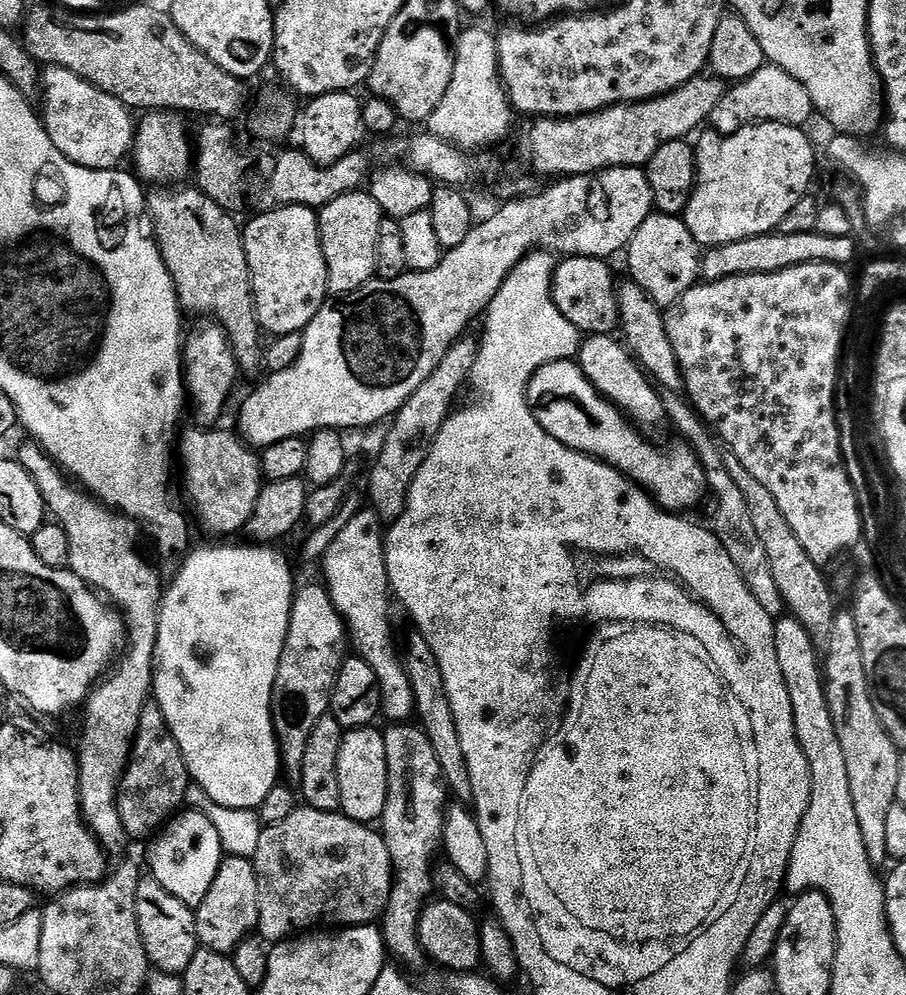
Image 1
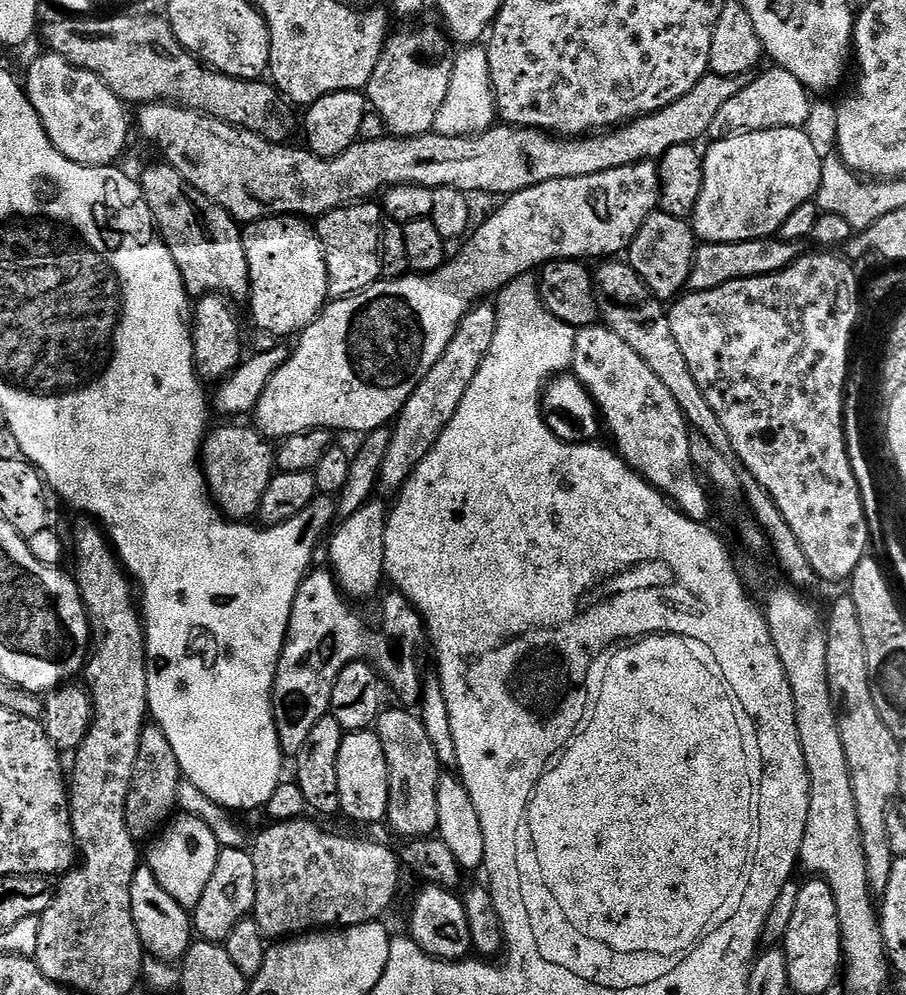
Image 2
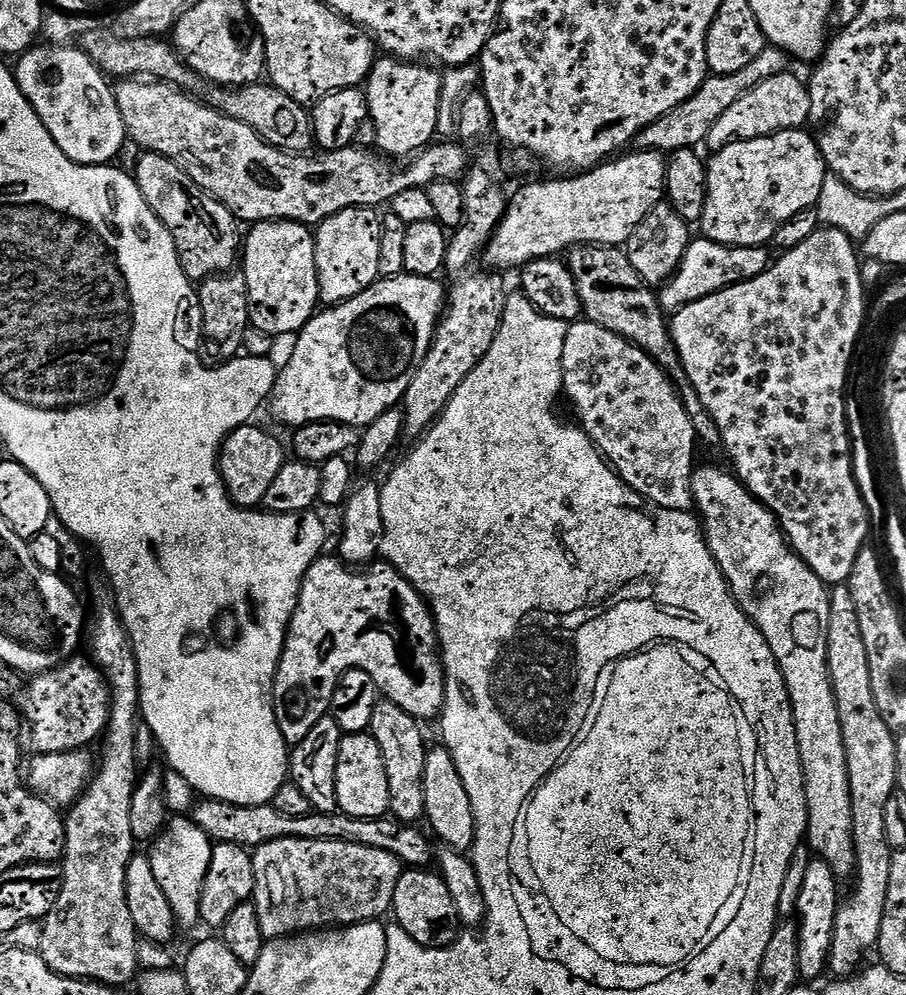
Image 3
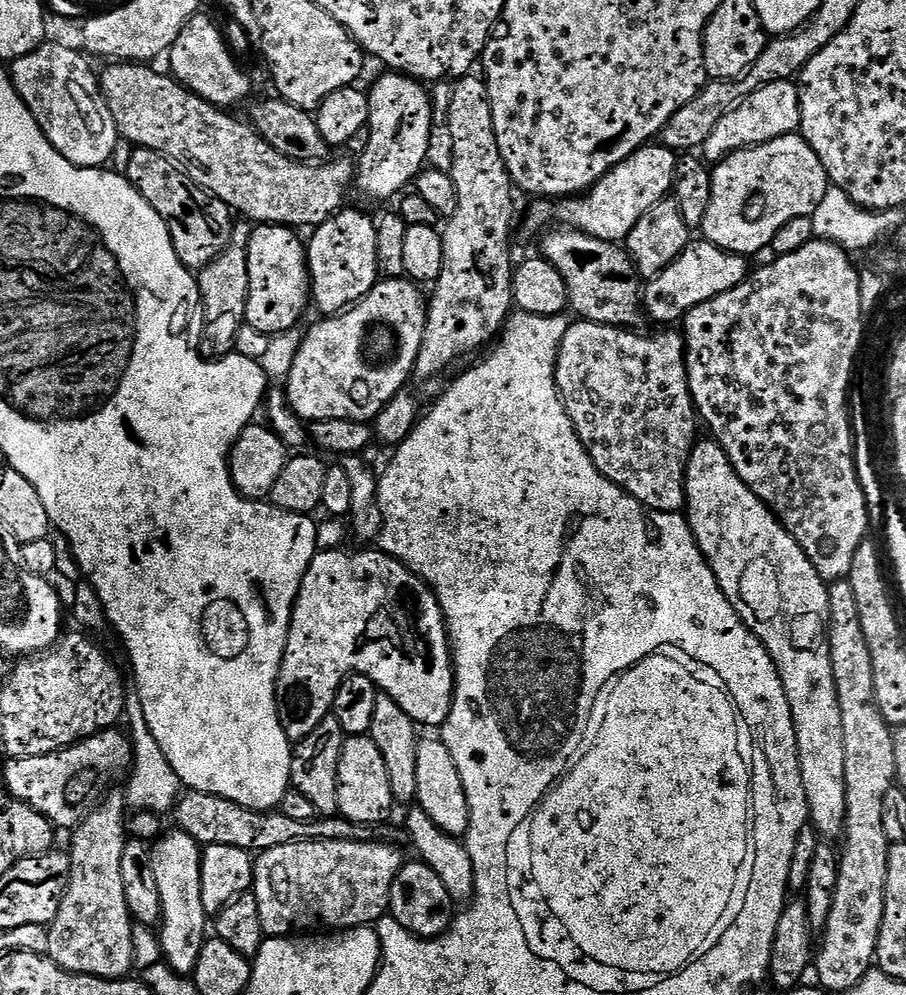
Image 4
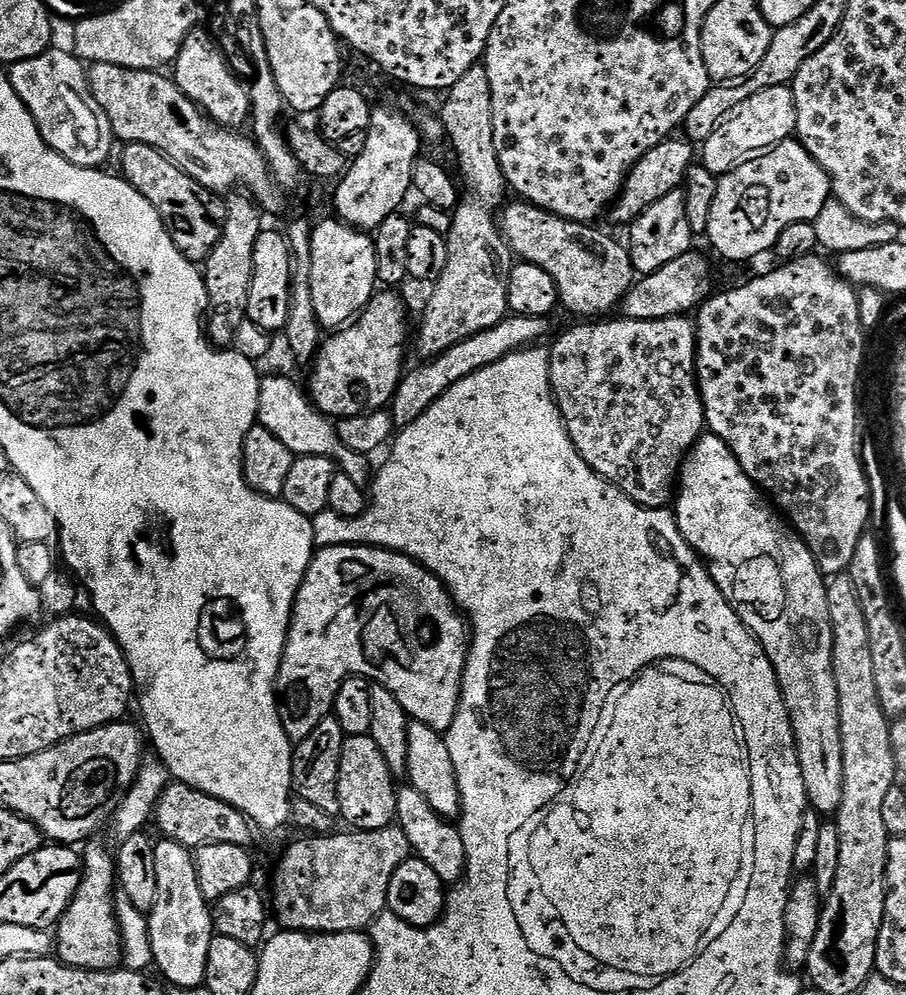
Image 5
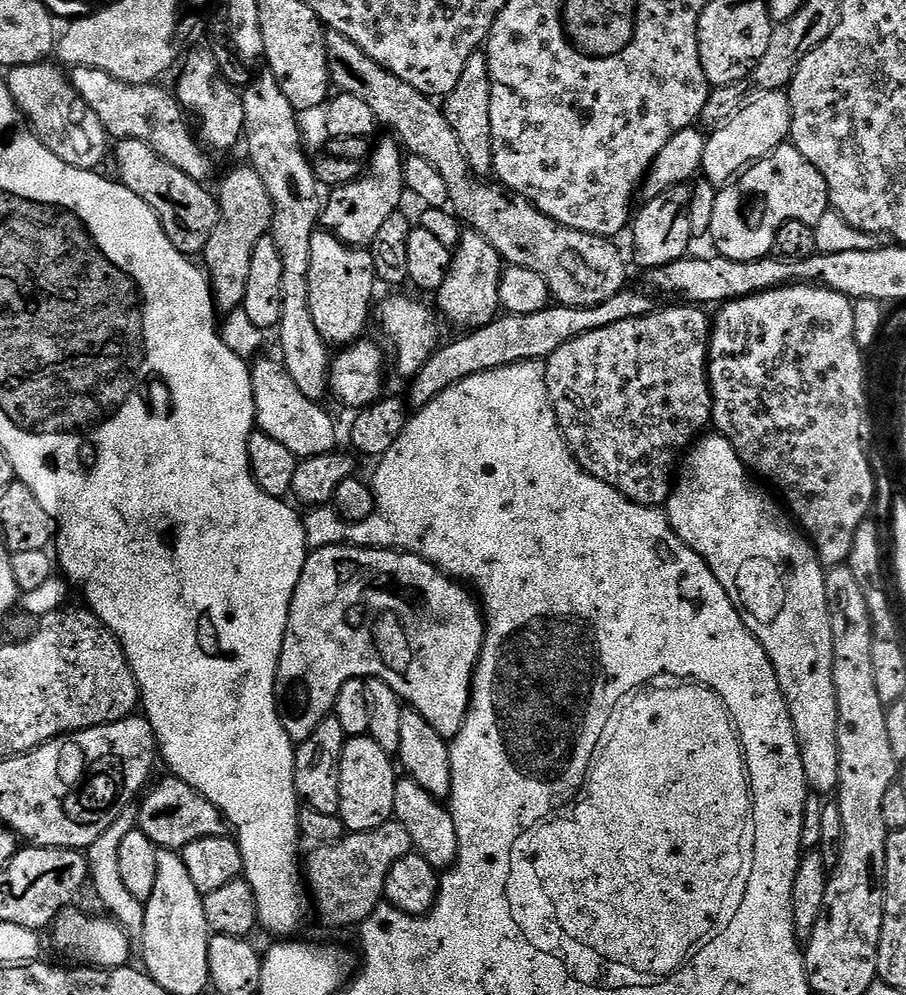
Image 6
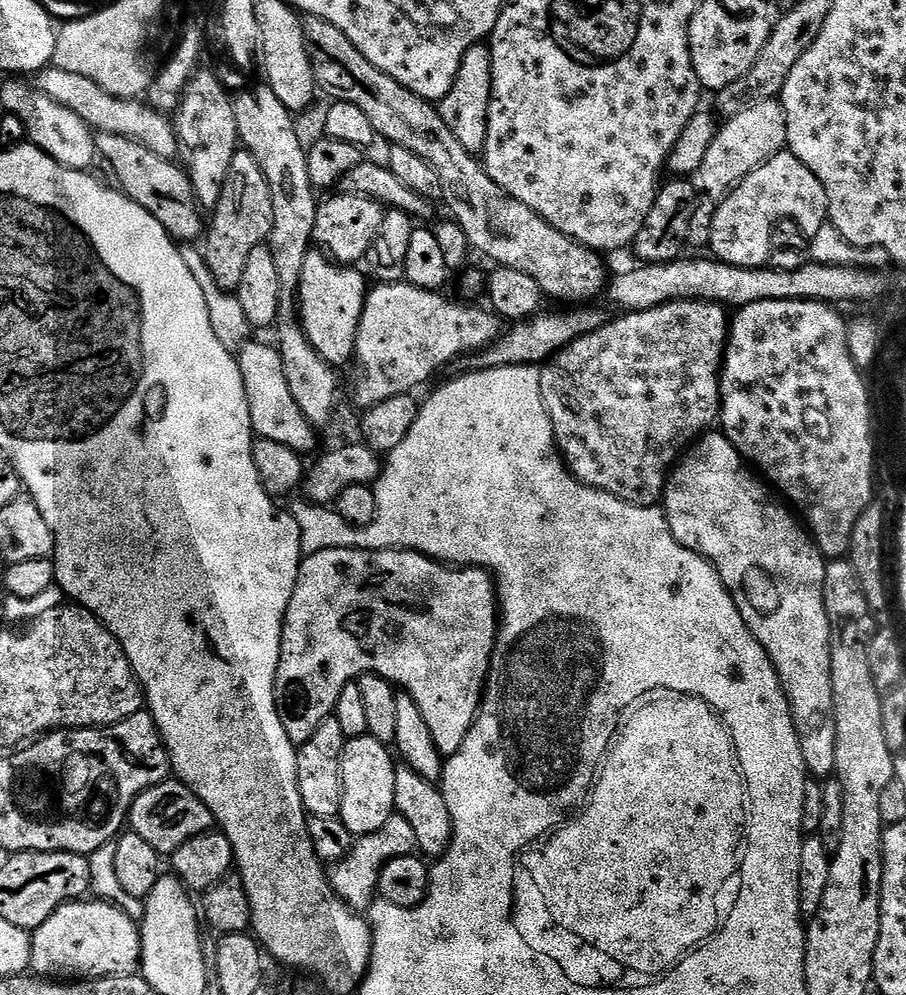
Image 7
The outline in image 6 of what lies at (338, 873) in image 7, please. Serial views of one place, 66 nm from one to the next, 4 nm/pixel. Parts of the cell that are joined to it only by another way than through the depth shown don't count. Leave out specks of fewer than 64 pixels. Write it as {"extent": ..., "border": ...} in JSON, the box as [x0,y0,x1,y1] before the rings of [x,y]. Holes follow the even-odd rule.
{"extent":[306,818,414,928],"border":[[[395,818],[387,820],[369,832],[354,832],[345,834],[336,844],[322,844],[311,849],[313,852],[306,856],[306,888],[316,899],[316,908],[320,916],[328,924],[336,928],[348,928],[351,924],[363,925],[364,921],[374,914],[374,910],[384,900],[386,878],[398,862],[398,858],[413,855],[414,849],[410,842],[410,833]]]}

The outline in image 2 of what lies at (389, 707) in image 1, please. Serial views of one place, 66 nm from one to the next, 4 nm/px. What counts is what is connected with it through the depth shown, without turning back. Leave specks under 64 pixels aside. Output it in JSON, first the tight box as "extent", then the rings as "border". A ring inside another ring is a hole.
{"extent":[328,498,388,601],"border":[[[373,498],[358,510],[358,514],[350,514],[339,525],[336,533],[331,533],[328,544],[328,560],[331,571],[334,573],[340,591],[353,601],[363,596],[372,596],[380,588],[380,583],[386,580],[386,530],[388,529],[388,512],[386,508]]]}

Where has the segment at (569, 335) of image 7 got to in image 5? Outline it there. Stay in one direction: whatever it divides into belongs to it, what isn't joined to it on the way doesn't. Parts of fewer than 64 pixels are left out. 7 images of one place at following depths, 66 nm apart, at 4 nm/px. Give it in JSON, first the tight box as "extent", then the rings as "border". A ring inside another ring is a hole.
{"extent":[390,250,713,429],"border":[[[693,250],[682,254],[682,258],[674,258],[670,266],[662,266],[662,270],[654,274],[640,276],[633,283],[632,289],[624,296],[619,311],[625,320],[674,318],[691,313],[693,309],[713,295],[713,292],[712,264],[699,250]],[[509,314],[502,322],[498,322],[498,326],[494,326],[490,330],[482,330],[482,334],[474,334],[474,338],[466,338],[466,342],[458,342],[458,346],[450,346],[450,350],[446,350],[441,356],[435,356],[433,360],[417,363],[417,368],[409,367],[401,376],[400,385],[396,387],[390,405],[392,420],[396,423],[397,429],[418,422],[418,418],[422,418],[422,414],[426,414],[426,410],[430,410],[430,406],[434,402],[438,402],[438,398],[442,398],[442,394],[446,394],[446,390],[450,390],[450,386],[462,382],[462,378],[470,378],[470,374],[474,374],[486,366],[494,366],[494,362],[506,358],[511,352],[522,352],[525,348],[539,345],[543,341],[540,339],[548,332],[548,323],[549,321],[543,316]]]}

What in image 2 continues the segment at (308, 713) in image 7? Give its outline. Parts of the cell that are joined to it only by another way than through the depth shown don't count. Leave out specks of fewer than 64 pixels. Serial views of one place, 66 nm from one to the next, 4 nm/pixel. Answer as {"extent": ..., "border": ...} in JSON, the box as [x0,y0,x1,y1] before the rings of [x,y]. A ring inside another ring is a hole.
{"extent":[272,570,426,758],"border":[[[328,570],[316,571],[309,571],[294,598],[288,637],[284,640],[272,687],[272,709],[280,751],[288,758],[299,754],[302,746],[306,746],[306,738],[310,738],[310,730],[318,726],[323,716],[329,715],[334,682],[347,664],[367,658],[390,685],[391,691],[393,688],[405,700],[401,700],[405,705],[415,705],[424,690],[425,677],[420,676],[420,651],[426,645],[426,629],[420,613],[406,597],[393,594],[385,598],[384,632],[392,640],[380,640],[376,644],[363,618],[351,608],[349,597],[340,591],[335,575]]]}

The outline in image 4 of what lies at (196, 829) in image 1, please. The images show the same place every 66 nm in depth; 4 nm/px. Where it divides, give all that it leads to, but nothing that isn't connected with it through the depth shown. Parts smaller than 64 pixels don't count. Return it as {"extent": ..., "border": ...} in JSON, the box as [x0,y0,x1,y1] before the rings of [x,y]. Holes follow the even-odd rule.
{"extent":[152,831,210,977],"border":[[[165,831],[152,844],[154,878],[158,878],[158,898],[162,898],[158,937],[163,963],[180,975],[191,977],[206,939],[204,931],[210,928],[210,917],[202,906],[202,848],[190,834],[171,831]]]}

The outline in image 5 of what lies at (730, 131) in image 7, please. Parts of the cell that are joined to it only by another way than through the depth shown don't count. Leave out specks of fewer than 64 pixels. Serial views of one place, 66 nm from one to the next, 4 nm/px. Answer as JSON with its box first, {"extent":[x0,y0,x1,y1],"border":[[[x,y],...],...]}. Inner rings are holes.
{"extent":[702,84,798,177],"border":[[[787,84],[770,86],[766,90],[753,90],[746,102],[738,102],[729,116],[706,138],[702,145],[702,162],[706,170],[716,177],[731,172],[745,160],[761,155],[769,148],[777,148],[782,142],[796,136],[798,110],[794,106],[794,94]]]}

